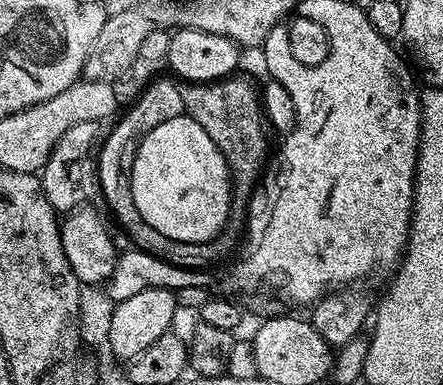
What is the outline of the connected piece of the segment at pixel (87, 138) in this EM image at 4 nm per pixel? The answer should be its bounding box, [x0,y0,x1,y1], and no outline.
[40,121,104,213]

